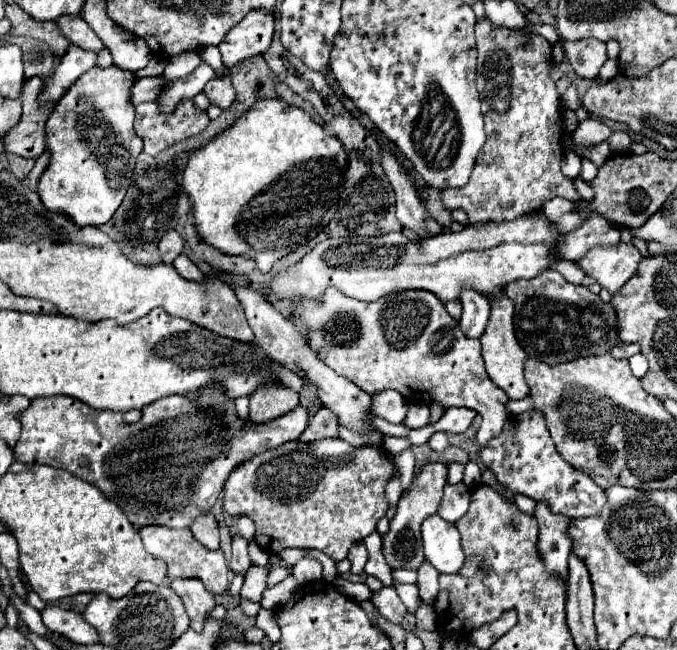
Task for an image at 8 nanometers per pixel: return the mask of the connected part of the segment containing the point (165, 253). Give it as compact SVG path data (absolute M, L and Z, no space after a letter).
M167 231L159 241L159 255L163 263L173 263L173 259L181 253L181 249L183 249L183 239L179 237L177 231Z

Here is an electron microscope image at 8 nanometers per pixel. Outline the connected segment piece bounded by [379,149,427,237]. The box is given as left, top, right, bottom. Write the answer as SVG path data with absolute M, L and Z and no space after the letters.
M381 149L379 151L379 165L383 167L385 177L389 179L391 187L395 191L397 219L401 221L401 225L405 225L405 227L417 231L421 237L425 237L423 221L425 221L427 213L425 213L425 207L423 207L421 199L417 199L415 185L409 179L409 175L405 173L405 169L401 167L399 159L393 153Z

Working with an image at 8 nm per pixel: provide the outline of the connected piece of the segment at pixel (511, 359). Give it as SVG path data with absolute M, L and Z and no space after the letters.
M501 295L499 299L491 299L491 319L489 319L489 327L481 335L481 345L483 345L485 369L487 369L487 375L491 377L491 381L499 389L503 389L511 401L525 399L529 395L529 387L527 387L527 383L523 379L523 365L525 365L527 355L525 355L525 351L521 349L521 345L515 339L513 301L507 295Z

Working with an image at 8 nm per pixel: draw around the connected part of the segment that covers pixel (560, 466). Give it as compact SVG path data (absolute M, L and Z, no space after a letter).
M525 411L519 415L511 415L505 423L501 435L491 439L481 449L481 459L485 467L489 467L497 481L513 493L527 495L535 501L547 501L551 511L577 517L593 517L601 513L605 507L605 491L589 479L583 471L571 467L555 449L555 443L549 435L545 415L541 411Z

